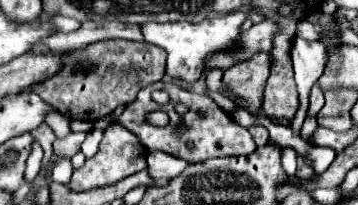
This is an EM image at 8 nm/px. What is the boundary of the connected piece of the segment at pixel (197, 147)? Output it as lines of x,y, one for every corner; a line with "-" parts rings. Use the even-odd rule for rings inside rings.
156,84
140,90
138,98
128,104
124,108
124,112
116,118
116,122
120,122
122,126
126,126
128,130
136,132
136,136
140,138
140,142
144,144
146,150
160,150
160,152
166,152
166,154
172,154
176,158
182,158
182,160
188,160
188,162
204,162
208,158
216,158
216,156
240,156
240,154
250,154
252,150
256,150
256,144
250,136
250,132
246,128
242,128
240,124
236,124
230,114
226,114
210,96
202,96
202,94
196,94
192,90
186,90
182,88
180,84
166,84
164,88
168,90
170,94
170,104
168,106
158,106
156,102
152,102
150,98
150,92
156,88
-
176,104
184,104
188,108
188,112
196,112
196,118
190,116
190,114
184,114
182,120
186,122
188,126
188,132
182,136
182,138
174,138
172,136
172,126
178,122
178,114
174,112
174,106
-
152,110
166,110
168,116
170,116
170,124
168,126
154,126
154,124
148,124
146,122
146,114
152,112

